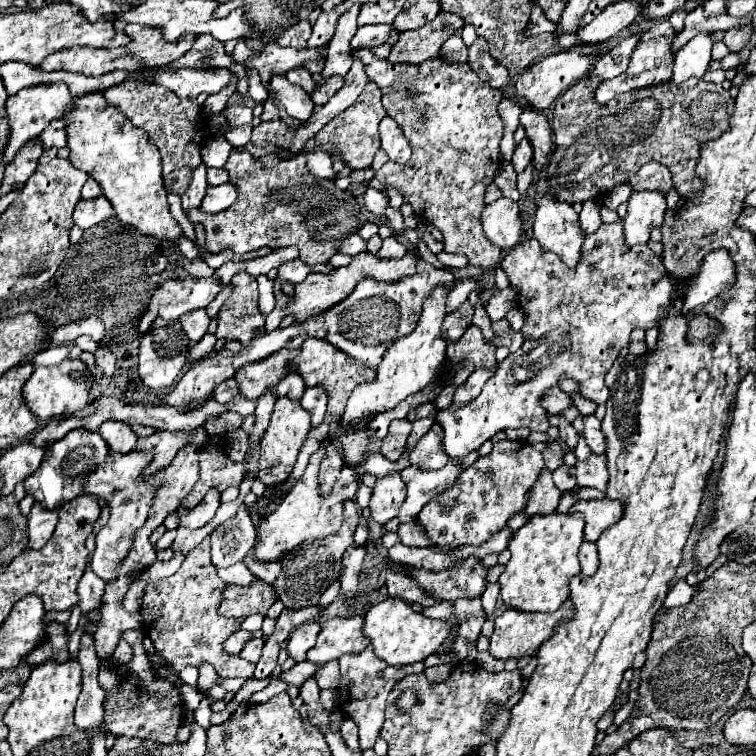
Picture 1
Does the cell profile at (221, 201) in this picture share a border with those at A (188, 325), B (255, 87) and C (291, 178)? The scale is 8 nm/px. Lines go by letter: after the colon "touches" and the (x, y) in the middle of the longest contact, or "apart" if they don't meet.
A: apart
B: apart
C: touches (223, 209)

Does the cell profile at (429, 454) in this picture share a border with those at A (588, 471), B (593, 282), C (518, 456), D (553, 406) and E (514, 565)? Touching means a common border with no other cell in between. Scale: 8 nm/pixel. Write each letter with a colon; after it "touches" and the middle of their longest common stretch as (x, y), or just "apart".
A: apart
B: touches (442, 440)
C: apart
D: apart
E: apart

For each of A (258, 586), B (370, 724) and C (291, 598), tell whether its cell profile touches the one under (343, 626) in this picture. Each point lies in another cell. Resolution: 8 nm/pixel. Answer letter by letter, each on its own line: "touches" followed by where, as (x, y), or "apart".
A: apart
B: touches (354, 653)
C: apart

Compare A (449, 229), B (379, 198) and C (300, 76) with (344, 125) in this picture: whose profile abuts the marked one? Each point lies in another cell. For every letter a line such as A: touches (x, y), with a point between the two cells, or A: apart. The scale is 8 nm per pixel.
A: touches (376, 85)
B: apart
C: apart

